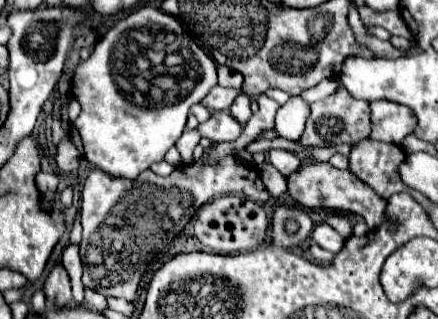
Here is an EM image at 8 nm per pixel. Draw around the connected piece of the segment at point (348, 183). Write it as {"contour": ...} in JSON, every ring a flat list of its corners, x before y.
{"contour":[[311,163,307,167,293,171,285,179,287,179,291,199,303,207,309,207,309,209,323,207,323,209,337,209,337,211,347,209,349,213,361,215,365,219,365,223,369,225,369,229,375,229,385,219,387,201,377,197,373,191,369,191,367,185,363,181,359,181,357,177,353,177,353,173,349,173,347,169,345,171,337,169,331,163]]}

